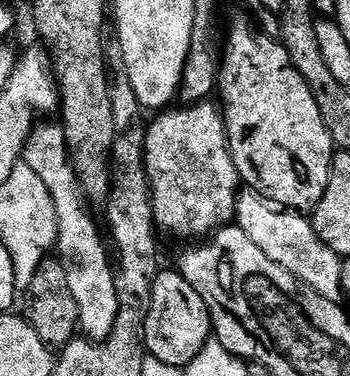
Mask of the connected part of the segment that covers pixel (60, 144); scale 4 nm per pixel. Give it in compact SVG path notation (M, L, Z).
M37 123L32 129L27 146L24 147L22 160L40 175L42 182L46 182L46 188L54 198L54 208L58 218L56 248L59 259L64 265L64 272L68 275L70 294L78 306L79 331L93 342L103 342L114 330L114 322L118 322L120 303L116 290L116 274L113 261L110 259L109 245L102 235L101 225L100 228L96 225L96 220L88 209L90 201L85 196L84 187L81 186L78 174L72 165L72 155L68 153L63 123Z

